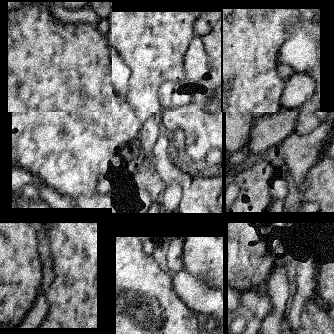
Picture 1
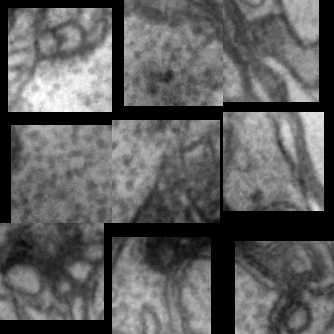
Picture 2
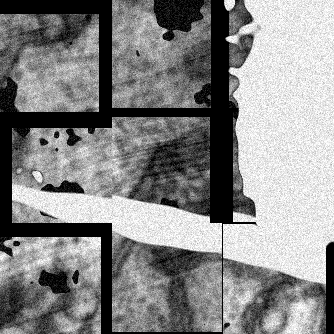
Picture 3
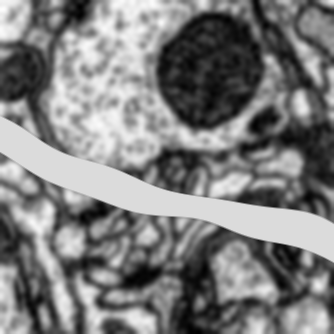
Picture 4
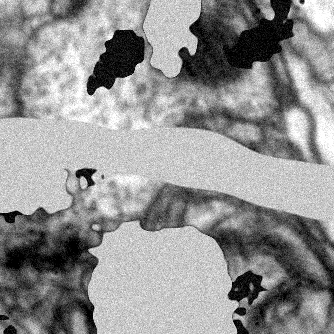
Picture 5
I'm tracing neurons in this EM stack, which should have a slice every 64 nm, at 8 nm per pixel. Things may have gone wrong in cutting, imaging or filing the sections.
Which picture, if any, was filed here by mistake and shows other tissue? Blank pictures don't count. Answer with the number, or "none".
1

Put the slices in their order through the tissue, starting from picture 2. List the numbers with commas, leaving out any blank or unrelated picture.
2, 3, 5, 4

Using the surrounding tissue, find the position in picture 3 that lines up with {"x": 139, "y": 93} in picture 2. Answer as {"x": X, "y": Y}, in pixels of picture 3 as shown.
{"x": 117, "y": 83}

